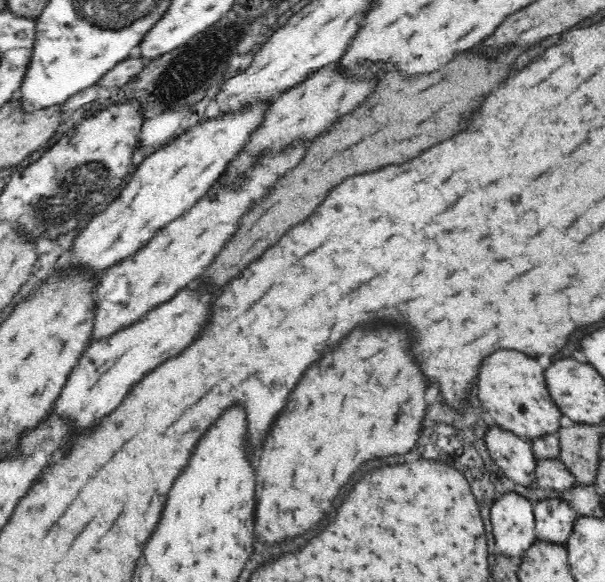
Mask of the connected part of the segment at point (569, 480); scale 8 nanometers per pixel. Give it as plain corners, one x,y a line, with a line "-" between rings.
541,458
535,462
534,486
541,489
569,490
576,486
575,477
567,470
567,467
559,458

